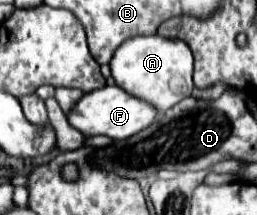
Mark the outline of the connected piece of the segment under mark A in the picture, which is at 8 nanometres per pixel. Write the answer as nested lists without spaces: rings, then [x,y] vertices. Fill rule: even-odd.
[[[137,35],[127,39],[113,55],[111,59],[111,75],[119,87],[129,91],[131,95],[139,95],[139,99],[147,99],[151,105],[157,107],[157,111],[167,111],[167,107],[173,107],[193,91],[193,53],[187,43],[181,39],[167,39],[161,35]]]

